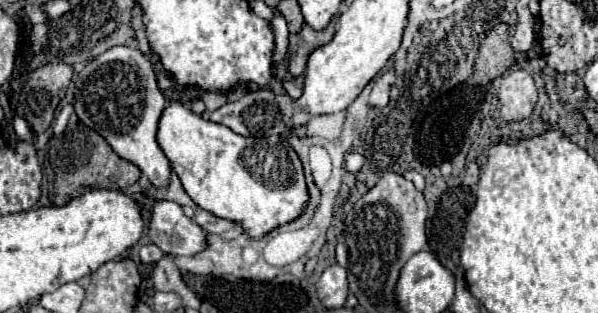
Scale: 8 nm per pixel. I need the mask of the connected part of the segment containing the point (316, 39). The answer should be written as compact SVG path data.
M332 18L332 22L324 28L324 30L312 30L308 24L302 26L300 34L290 34L290 62L288 62L288 72L292 76L300 76L306 70L306 60L310 56L310 52L318 46L324 46L332 40L334 30L336 30L336 18Z

